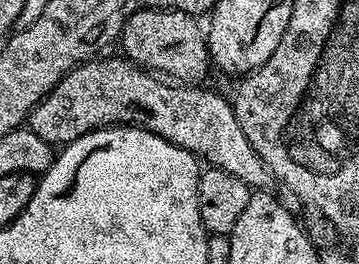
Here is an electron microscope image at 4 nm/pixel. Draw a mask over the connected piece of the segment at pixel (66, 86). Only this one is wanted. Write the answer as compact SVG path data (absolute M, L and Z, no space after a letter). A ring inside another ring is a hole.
M111 56L108 60L103 60L104 58L84 60L83 63L76 64L71 71L63 73L50 94L32 108L29 117L31 132L37 134L37 138L45 138L45 142L53 146L62 146L72 144L77 138L98 128L116 126L144 128L165 138L176 148L189 150L200 161L233 174L233 178L241 178L241 182L245 182L252 189L263 190L268 187L267 183L272 183L271 171L267 169L257 150L249 146L249 138L245 138L245 130L241 130L241 122L237 122L237 114L228 97L226 100L225 97L210 92L207 86L168 82L156 73L148 72L146 68L116 56Z

